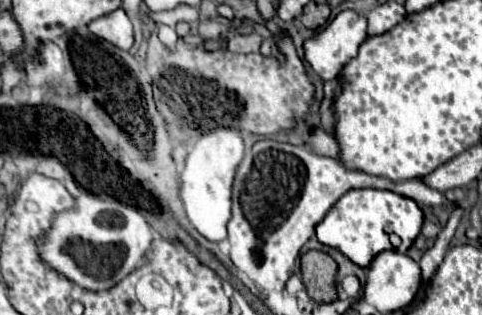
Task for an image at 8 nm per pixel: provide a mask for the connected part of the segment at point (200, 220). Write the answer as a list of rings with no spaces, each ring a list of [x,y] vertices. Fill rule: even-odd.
[[[235,127],[205,131],[189,151],[187,167],[181,173],[181,199],[193,227],[209,241],[223,241],[227,237],[227,223],[231,219],[231,183],[241,159],[243,137]]]

